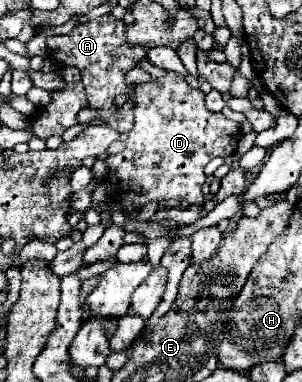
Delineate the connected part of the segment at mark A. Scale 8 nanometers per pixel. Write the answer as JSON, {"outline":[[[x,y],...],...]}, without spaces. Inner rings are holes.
{"outline":[[[100,16],[96,20],[90,20],[86,24],[76,26],[70,34],[66,36],[50,36],[46,40],[48,50],[52,58],[58,64],[66,66],[76,66],[82,74],[82,84],[86,86],[88,94],[88,104],[93,109],[104,110],[100,113],[100,118],[104,118],[105,124],[122,132],[128,132],[134,124],[132,109],[126,105],[117,107],[114,105],[114,96],[128,94],[132,98],[132,86],[124,82],[124,74],[136,66],[138,60],[146,56],[146,50],[142,46],[128,46],[124,38],[124,22],[114,18],[114,16]]]}

